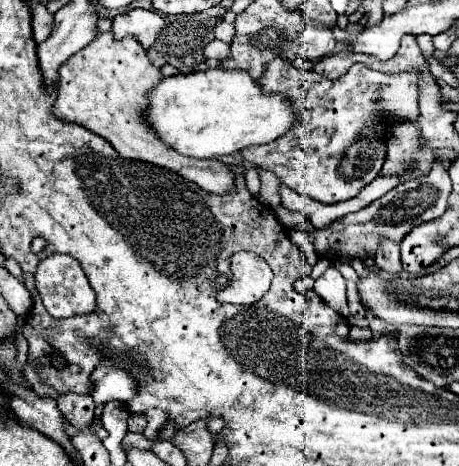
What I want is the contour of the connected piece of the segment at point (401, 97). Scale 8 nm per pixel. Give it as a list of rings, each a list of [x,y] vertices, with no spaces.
[[[275,59],[265,69],[261,85],[267,93],[279,91],[293,99],[299,121],[285,137],[241,151],[243,159],[273,171],[281,183],[321,203],[351,199],[379,175],[385,161],[385,147],[383,139],[371,133],[373,115],[381,111],[399,119],[413,119],[419,113],[417,73],[385,75],[363,63],[351,65],[339,79],[329,79],[315,71],[301,71],[283,59]]]

